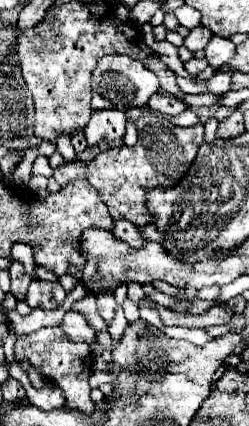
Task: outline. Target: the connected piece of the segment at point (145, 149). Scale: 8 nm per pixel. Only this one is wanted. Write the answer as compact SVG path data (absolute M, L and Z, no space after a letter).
M146 117L138 123L138 143L134 147L122 145L120 149L108 149L96 155L90 163L76 161L62 165L54 171L54 179L60 185L66 185L70 179L82 177L98 191L100 199L106 203L114 219L126 219L134 225L146 225L152 223L152 217L148 217L148 211L144 209L146 191L156 185L174 185L188 171L202 141L204 125L200 123L192 127L178 127L168 119L162 119L162 123L158 123Z

